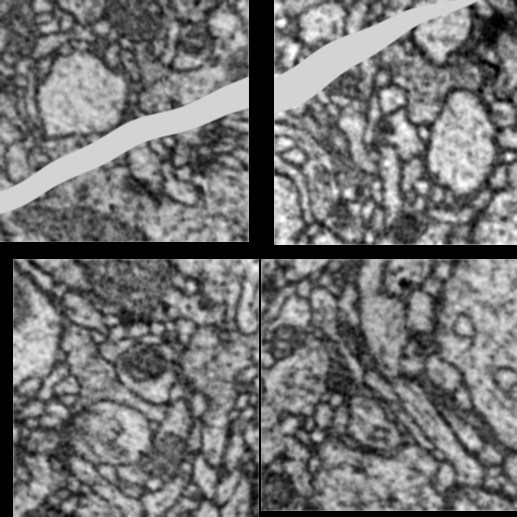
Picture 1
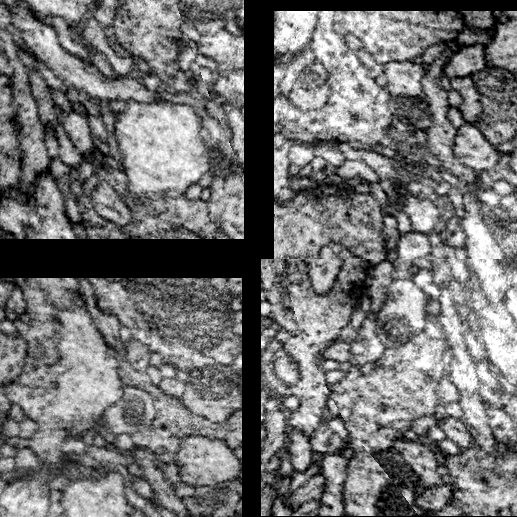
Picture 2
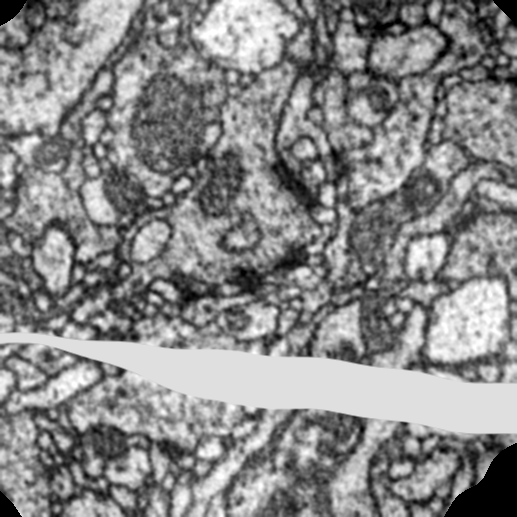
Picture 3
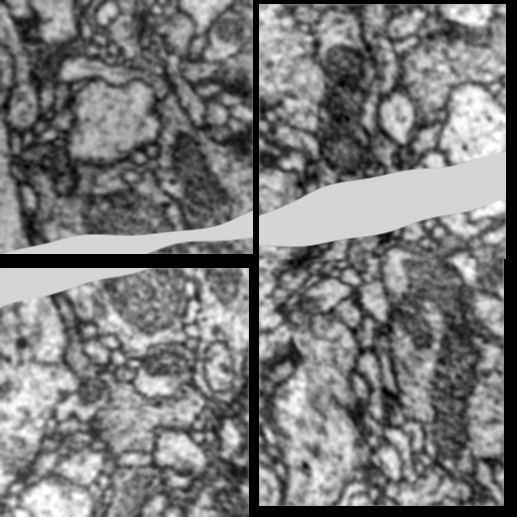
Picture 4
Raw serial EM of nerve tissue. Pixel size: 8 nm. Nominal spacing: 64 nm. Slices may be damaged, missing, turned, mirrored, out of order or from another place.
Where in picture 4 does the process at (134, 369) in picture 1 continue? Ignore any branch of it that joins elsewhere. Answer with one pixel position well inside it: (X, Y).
(165, 368)

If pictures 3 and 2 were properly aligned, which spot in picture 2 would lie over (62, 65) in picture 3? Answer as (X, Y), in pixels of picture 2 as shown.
(65, 343)

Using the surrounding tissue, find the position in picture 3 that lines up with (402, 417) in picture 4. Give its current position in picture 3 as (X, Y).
(216, 497)

